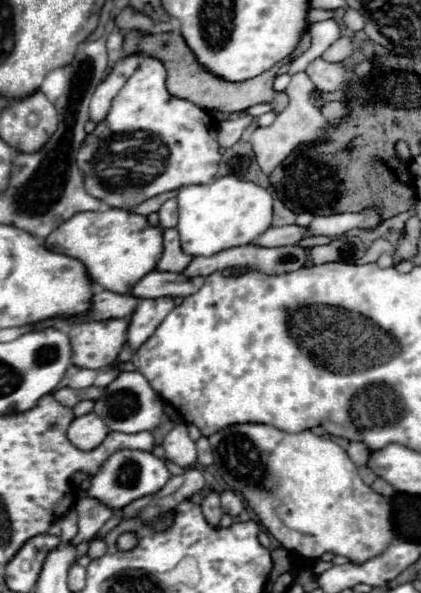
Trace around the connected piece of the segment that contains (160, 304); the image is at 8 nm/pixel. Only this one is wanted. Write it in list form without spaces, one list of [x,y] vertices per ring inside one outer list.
[[[158,297],[158,299],[142,299],[136,303],[136,309],[130,317],[128,327],[128,343],[132,351],[136,351],[162,323],[162,319],[176,307],[172,297]]]

